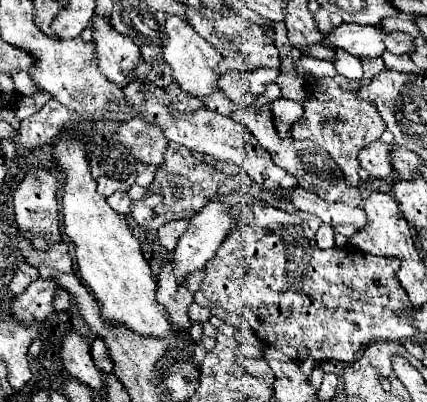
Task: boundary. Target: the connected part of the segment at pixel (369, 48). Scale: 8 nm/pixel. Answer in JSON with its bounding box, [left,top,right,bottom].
[320,23,384,57]

